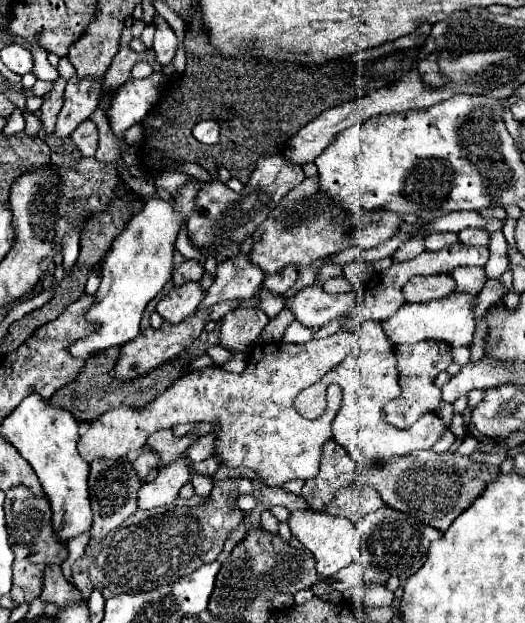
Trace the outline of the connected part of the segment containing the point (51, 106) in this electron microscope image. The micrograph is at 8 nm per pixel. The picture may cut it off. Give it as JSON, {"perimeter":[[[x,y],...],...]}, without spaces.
{"perimeter":[[[58,79],[54,81],[54,89],[52,93],[44,95],[44,105],[42,105],[42,127],[44,133],[52,133],[54,125],[56,125],[56,117],[62,109],[64,103],[64,87],[66,87],[66,79]]]}

